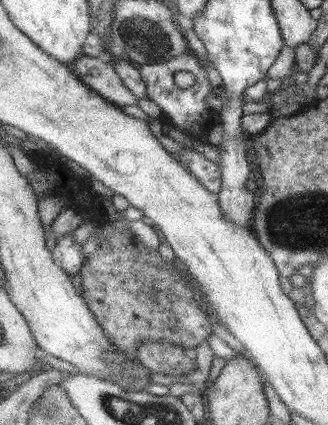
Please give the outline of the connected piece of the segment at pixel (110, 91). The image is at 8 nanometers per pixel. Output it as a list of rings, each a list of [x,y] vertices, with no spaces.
[[[81,54],[74,63],[70,63],[69,69],[80,82],[83,82],[90,90],[99,94],[106,101],[118,107],[137,105],[137,98],[122,84],[122,81],[120,81],[120,78],[107,60],[101,57],[90,58],[90,56]]]

